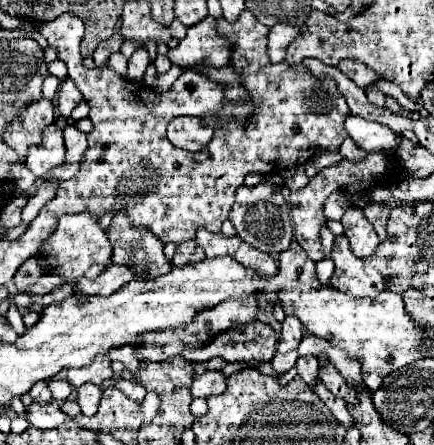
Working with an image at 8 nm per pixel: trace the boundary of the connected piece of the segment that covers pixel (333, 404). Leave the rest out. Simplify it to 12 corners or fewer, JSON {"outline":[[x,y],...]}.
{"outline":[[317,378],[315,392],[345,426],[353,426],[347,402],[333,396]]}

